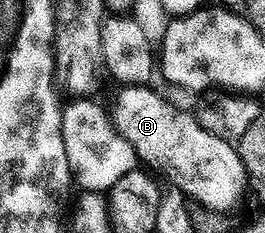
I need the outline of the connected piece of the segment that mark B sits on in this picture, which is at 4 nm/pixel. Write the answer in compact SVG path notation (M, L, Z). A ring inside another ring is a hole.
M123 86L118 89L120 92L115 96L115 105L112 107L110 106L109 108L109 117L116 131L119 132L121 138L125 138L125 142L129 142L129 146L135 152L140 165L146 166L152 173L155 174L164 172L164 174L167 175L168 182L171 183L173 187L180 188L180 193L186 194L185 192L188 192L188 194L191 195L197 203L204 204L205 207L212 208L212 210L215 212L223 212L226 210L226 208L233 207L234 204L242 198L243 191L246 190L247 184L249 185L247 168L241 162L238 147L236 147L236 145L230 140L226 140L225 138L217 138L217 134L209 134L209 130L205 130L205 126L201 126L198 119L196 119L192 113L190 116L189 113L182 112L182 110L179 109L177 105L170 104L170 102L167 101L165 97L158 96L158 94L155 93L153 89L154 87L151 86Z

